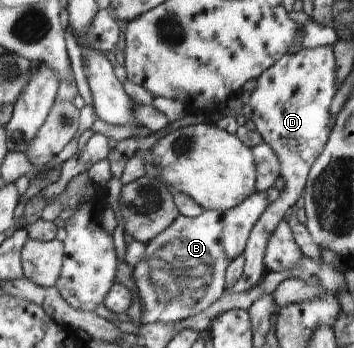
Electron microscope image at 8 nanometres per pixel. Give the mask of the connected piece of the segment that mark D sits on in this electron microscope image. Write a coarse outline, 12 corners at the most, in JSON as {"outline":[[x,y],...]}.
{"outline":[[333,46],[257,78],[243,114],[285,185],[254,223],[239,281],[266,274],[269,237],[307,187],[332,131]]}

